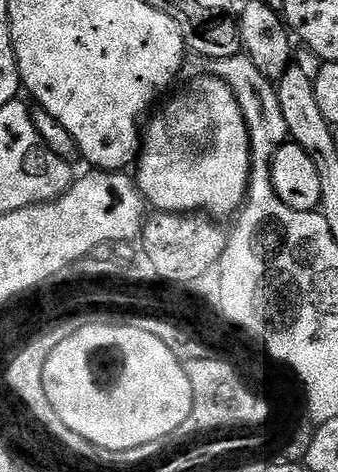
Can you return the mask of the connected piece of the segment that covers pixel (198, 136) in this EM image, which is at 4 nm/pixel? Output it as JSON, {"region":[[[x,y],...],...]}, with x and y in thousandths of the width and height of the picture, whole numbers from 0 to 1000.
{"region":[[[609,163],[583,167],[521,208],[497,206],[456,235],[459,252],[453,242],[417,284],[411,362],[396,362],[393,383],[462,447],[609,449],[639,466],[663,466],[680,453],[704,456],[731,424],[743,290],[689,195],[648,165]]]}

